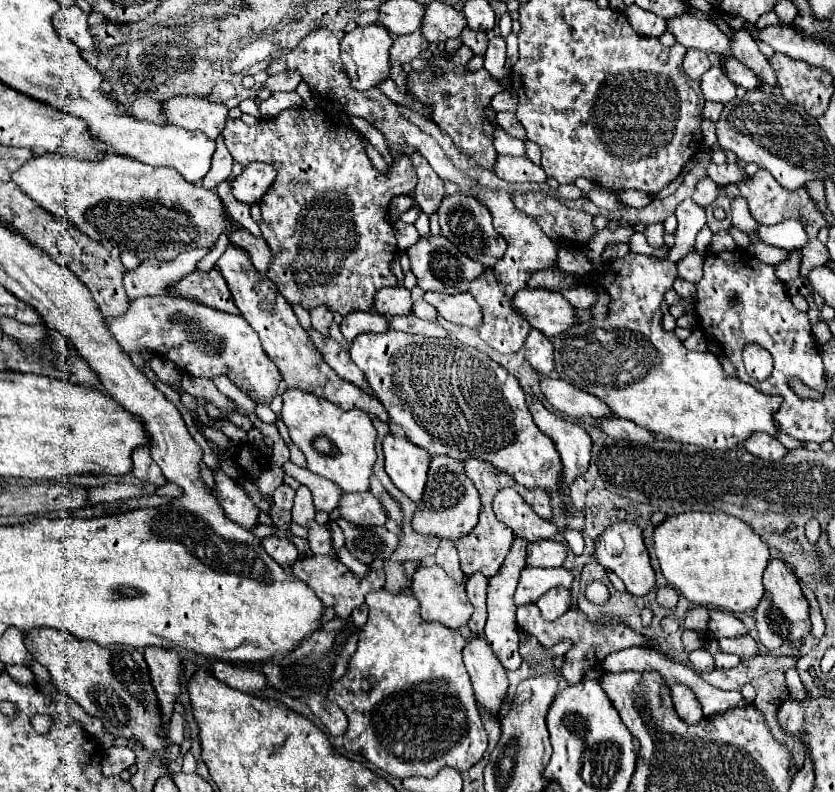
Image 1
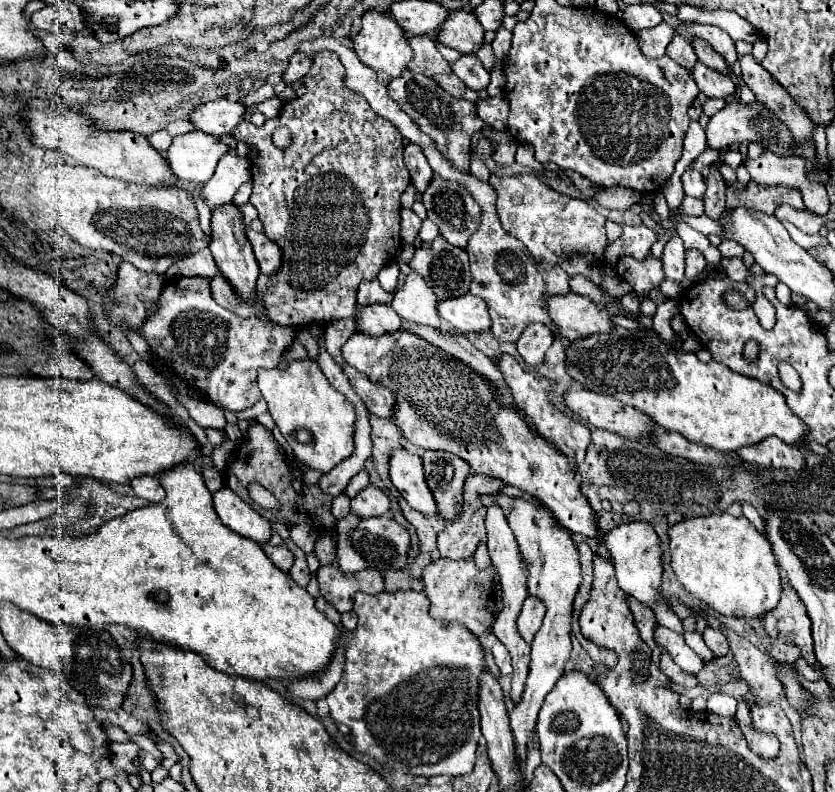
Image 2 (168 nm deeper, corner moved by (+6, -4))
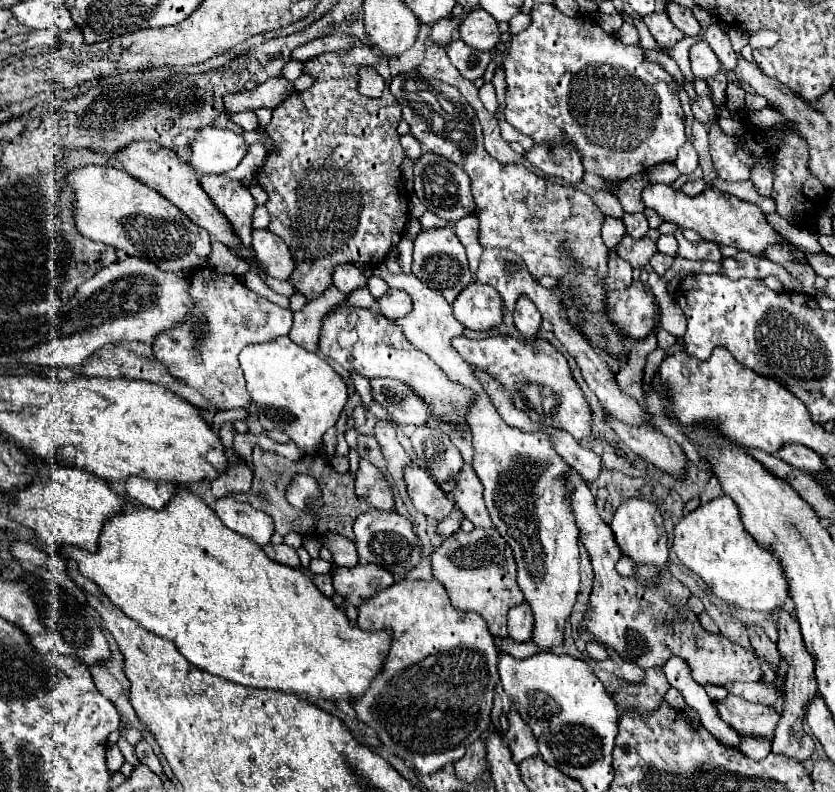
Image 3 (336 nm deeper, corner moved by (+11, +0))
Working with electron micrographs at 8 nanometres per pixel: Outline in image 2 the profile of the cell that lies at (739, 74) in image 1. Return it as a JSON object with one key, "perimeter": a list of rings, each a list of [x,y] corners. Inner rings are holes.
{"perimeter":[[[696,40],[694,44],[694,50],[696,50],[696,56],[702,64],[706,64],[708,68],[716,70],[716,72],[722,72],[722,74],[728,74],[730,72],[730,66],[724,62],[724,58],[720,58],[720,54],[716,50],[712,50],[708,44]]]}

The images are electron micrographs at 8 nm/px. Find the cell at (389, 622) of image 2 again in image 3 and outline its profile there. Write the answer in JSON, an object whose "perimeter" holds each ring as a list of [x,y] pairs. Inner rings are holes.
{"perimeter":[[[435,578],[431,580],[401,580],[393,586],[389,586],[387,590],[381,590],[375,598],[367,600],[363,606],[359,606],[359,620],[357,620],[359,628],[365,628],[365,630],[379,630],[379,628],[391,628],[393,630],[393,644],[391,644],[391,652],[389,652],[389,658],[383,666],[383,672],[373,680],[371,688],[367,690],[367,694],[363,698],[359,698],[353,708],[357,712],[357,718],[361,722],[365,722],[367,726],[373,726],[375,728],[375,716],[377,716],[377,734],[381,738],[381,742],[385,746],[391,746],[391,750],[395,750],[395,754],[399,758],[403,758],[409,766],[413,766],[415,770],[419,770],[421,774],[433,774],[437,770],[441,770],[445,764],[449,762],[457,762],[465,756],[465,750],[469,744],[473,744],[491,724],[491,708],[493,708],[493,694],[495,694],[495,686],[499,682],[499,672],[497,672],[497,648],[495,648],[495,642],[493,642],[493,636],[489,632],[489,626],[487,622],[475,614],[475,612],[463,612],[463,610],[455,610],[449,602],[449,596],[447,596],[447,590],[443,588],[441,582],[437,582]]]}

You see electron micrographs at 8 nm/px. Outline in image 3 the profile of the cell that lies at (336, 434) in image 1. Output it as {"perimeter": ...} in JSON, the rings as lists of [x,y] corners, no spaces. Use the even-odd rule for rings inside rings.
{"perimeter":[[[279,336],[271,342],[249,344],[239,354],[241,368],[247,380],[247,392],[257,406],[259,422],[281,420],[283,432],[303,450],[315,452],[323,434],[335,426],[347,402],[347,386],[343,378],[327,364],[321,354],[313,354],[297,346],[289,336]]]}

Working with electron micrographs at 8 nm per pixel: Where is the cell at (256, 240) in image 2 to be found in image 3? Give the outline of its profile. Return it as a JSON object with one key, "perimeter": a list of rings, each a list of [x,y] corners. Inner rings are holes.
{"perimeter":[[[253,230],[253,250],[265,272],[277,280],[289,280],[295,270],[295,256],[289,246],[269,230]]]}

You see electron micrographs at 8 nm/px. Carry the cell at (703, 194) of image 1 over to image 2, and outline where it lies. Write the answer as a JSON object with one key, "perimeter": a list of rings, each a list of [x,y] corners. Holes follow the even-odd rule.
{"perimeter":[[[686,170],[684,176],[682,176],[682,184],[684,184],[686,196],[704,198],[704,194],[706,194],[706,182],[704,182],[704,178],[702,178],[700,172],[696,172],[696,170]]]}

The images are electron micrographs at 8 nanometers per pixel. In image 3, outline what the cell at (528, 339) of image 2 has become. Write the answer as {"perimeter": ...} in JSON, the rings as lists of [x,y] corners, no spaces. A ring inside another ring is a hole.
{"perimeter":[[[521,294],[517,300],[513,320],[515,320],[515,326],[521,332],[521,336],[525,336],[525,338],[537,336],[537,330],[541,326],[541,314],[539,314],[537,306],[525,294]]]}

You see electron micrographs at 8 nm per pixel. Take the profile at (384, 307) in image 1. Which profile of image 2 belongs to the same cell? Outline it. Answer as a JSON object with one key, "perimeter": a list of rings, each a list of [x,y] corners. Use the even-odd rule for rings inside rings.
{"perimeter":[[[378,280],[372,282],[362,282],[358,286],[358,304],[360,306],[370,306],[370,304],[390,304],[392,302],[392,294],[382,290],[382,286],[378,284]]]}

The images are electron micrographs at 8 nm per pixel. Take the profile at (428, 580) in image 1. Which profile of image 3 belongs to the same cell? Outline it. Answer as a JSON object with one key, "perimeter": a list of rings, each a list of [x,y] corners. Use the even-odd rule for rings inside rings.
{"perimeter":[[[473,528],[471,532],[455,532],[449,536],[431,556],[433,576],[443,582],[449,592],[451,604],[457,610],[481,614],[493,636],[507,636],[507,612],[525,602],[525,596],[517,584],[517,564],[511,546],[497,532],[497,528]]]}

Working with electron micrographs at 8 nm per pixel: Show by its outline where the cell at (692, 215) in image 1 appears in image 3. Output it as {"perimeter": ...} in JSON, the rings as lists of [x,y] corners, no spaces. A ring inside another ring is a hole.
{"perimeter":[[[699,178],[699,180],[689,180],[689,182],[685,182],[683,184],[683,192],[687,194],[687,196],[695,196],[695,194],[699,194],[699,192],[703,192],[707,188],[707,184],[705,184],[705,180],[703,178]]]}

